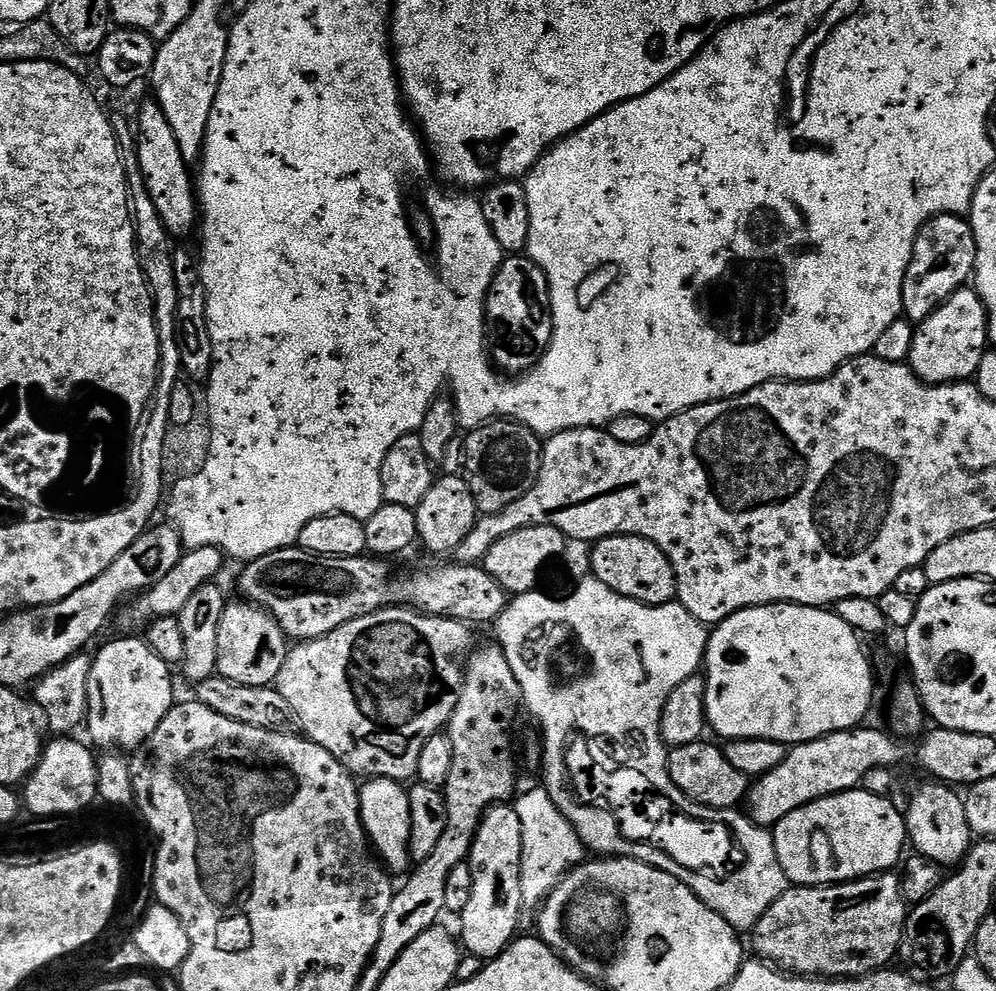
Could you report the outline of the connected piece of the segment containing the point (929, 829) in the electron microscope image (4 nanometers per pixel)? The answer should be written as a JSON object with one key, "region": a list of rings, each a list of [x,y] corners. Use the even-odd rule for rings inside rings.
{"region":[[[939,782],[929,783],[918,785],[908,800],[908,808],[904,812],[908,844],[915,855],[930,858],[930,862],[952,870],[968,857],[974,843],[974,835],[966,818],[965,797],[955,787]]]}

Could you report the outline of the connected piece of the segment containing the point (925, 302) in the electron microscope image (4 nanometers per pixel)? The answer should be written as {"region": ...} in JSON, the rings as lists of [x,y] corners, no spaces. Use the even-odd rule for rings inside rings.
{"region":[[[942,214],[927,220],[920,228],[912,247],[910,266],[902,282],[903,315],[913,322],[930,318],[942,302],[946,302],[973,279],[976,270],[976,243],[971,223],[964,216]]]}

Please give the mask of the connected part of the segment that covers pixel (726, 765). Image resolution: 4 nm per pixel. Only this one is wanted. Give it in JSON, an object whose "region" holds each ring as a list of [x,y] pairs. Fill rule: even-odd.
{"region":[[[704,740],[690,746],[678,746],[668,754],[666,776],[673,788],[677,788],[686,798],[707,808],[735,809],[745,803],[750,787],[749,777],[743,776],[730,762],[726,762],[723,747],[708,744]]]}

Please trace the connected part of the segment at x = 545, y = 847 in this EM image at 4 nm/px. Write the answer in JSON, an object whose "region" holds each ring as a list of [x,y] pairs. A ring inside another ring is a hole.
{"region":[[[536,786],[529,792],[522,792],[514,800],[518,822],[522,822],[522,860],[520,862],[522,909],[525,913],[536,914],[540,911],[544,897],[560,883],[564,875],[585,859],[586,847],[582,838],[576,833],[572,821],[565,812],[558,810],[558,806],[542,786]]]}

